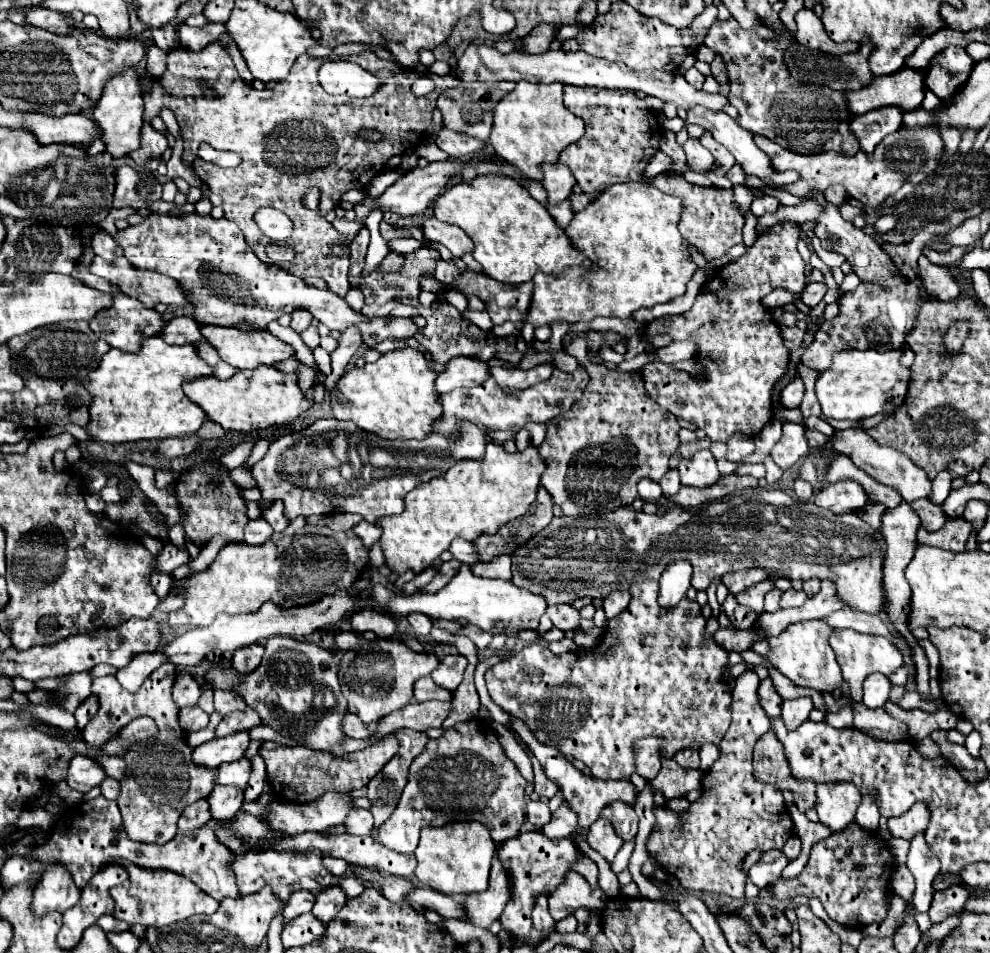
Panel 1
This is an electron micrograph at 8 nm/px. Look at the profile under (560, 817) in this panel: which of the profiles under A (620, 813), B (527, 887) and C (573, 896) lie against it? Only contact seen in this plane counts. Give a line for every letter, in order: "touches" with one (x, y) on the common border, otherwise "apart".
A: apart
B: touches (555, 838)
C: apart

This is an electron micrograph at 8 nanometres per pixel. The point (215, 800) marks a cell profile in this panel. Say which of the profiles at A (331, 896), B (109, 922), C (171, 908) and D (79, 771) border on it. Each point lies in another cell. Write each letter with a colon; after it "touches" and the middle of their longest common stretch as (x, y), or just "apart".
A: apart
B: apart
C: apart
D: apart

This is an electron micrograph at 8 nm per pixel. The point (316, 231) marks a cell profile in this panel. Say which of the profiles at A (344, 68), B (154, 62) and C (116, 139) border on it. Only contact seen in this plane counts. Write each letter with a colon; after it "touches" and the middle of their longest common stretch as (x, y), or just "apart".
A: touches (340, 94)
B: touches (165, 67)
C: touches (143, 106)

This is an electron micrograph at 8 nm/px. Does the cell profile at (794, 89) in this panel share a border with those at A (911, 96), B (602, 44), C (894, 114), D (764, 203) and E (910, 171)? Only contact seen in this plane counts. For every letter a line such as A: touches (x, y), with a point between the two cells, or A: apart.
A: touches (846, 104)
B: touches (707, 32)
C: touches (853, 133)
D: apart
E: touches (803, 153)

